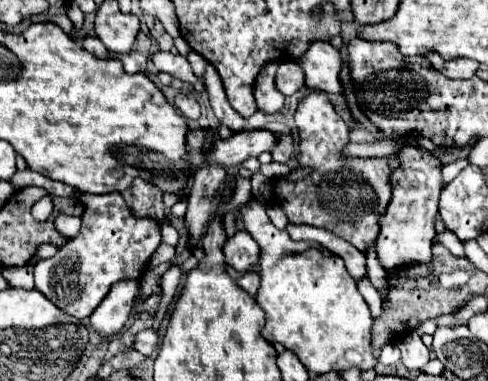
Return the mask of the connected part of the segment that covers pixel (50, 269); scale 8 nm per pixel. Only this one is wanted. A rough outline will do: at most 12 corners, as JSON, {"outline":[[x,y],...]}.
{"outline":[[120,192],[82,194],[82,228],[34,266],[36,288],[82,320],[160,244]]}

